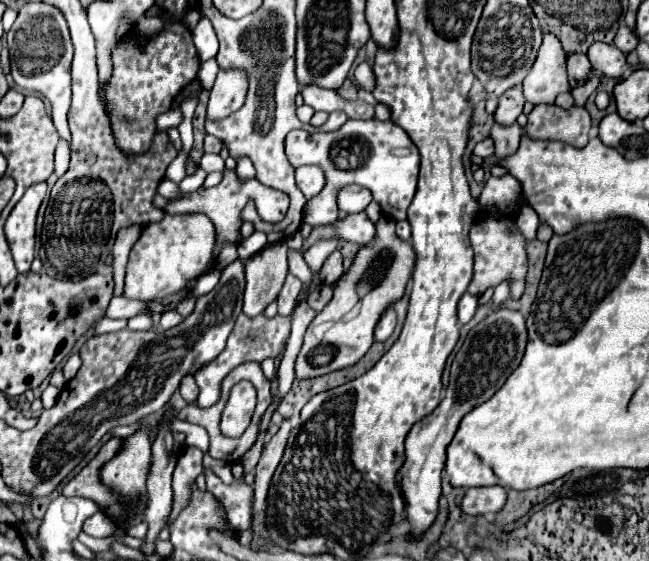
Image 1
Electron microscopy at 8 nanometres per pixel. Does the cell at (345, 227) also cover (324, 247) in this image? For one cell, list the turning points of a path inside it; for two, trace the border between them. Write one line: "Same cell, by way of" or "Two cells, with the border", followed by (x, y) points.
Two cells, with the border (303, 253), (305, 253), (305, 251), (310, 246), (312, 246), (313, 243), (316, 243), (320, 238), (338, 237), (339, 239), (341, 239), (342, 243)

